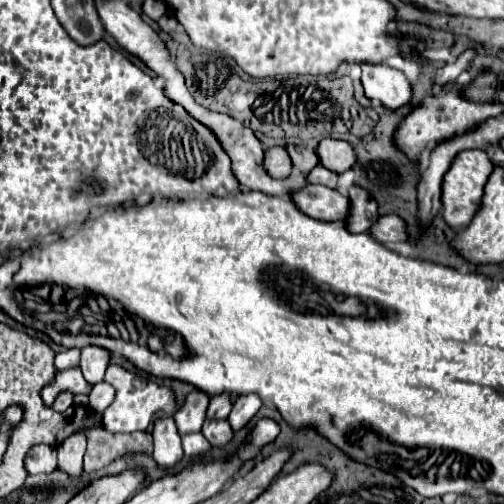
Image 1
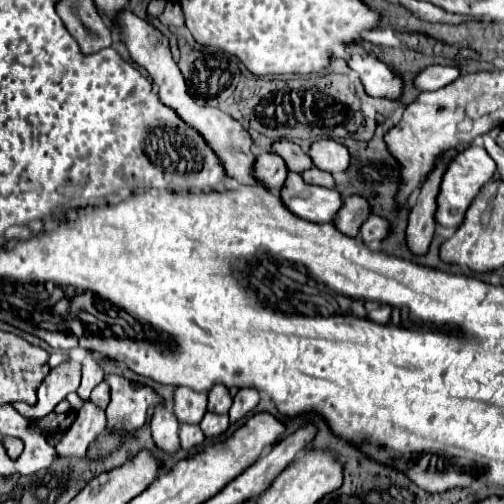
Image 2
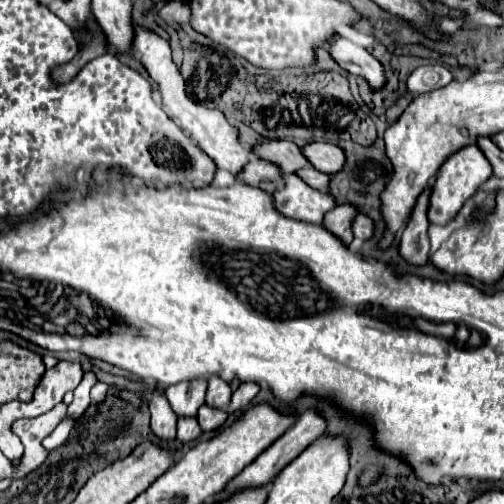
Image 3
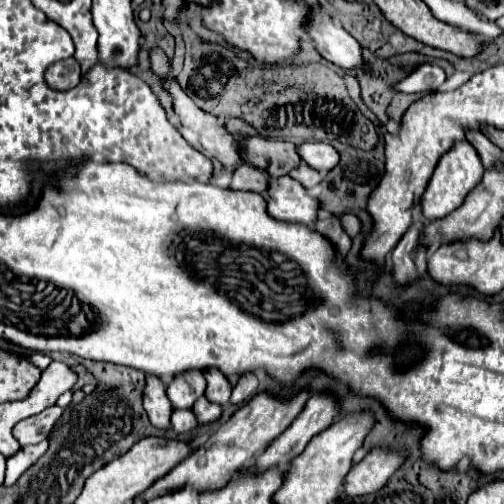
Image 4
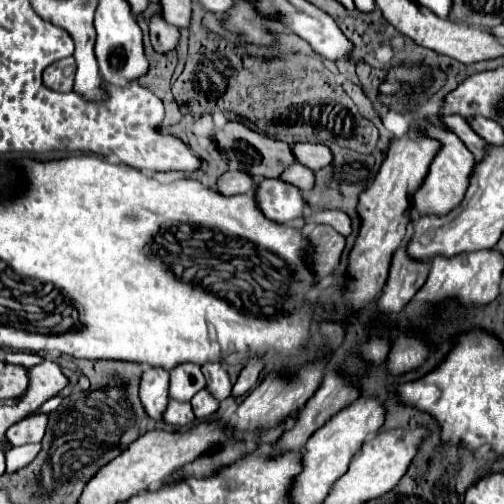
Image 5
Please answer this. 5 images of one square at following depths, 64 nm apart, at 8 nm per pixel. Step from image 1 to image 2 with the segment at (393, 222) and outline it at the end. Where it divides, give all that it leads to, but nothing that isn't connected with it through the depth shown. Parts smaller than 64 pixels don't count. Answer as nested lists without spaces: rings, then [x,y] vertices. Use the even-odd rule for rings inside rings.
[[[368,216],[360,226],[360,238],[364,244],[374,244],[388,236],[388,222],[380,216]]]

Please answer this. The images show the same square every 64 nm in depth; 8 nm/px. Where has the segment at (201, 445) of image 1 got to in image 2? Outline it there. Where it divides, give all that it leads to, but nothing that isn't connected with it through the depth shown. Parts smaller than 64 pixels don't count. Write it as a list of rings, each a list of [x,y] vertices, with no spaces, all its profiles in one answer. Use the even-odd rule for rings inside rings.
[[[180,424],[180,444],[182,444],[184,450],[200,446],[202,442],[204,442],[204,434],[200,432],[200,426]]]

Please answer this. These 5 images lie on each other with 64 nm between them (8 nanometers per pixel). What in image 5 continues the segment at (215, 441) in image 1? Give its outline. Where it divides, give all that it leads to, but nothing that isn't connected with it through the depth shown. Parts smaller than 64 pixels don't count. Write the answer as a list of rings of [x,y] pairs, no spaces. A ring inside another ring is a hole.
[[[202,388],[200,392],[196,392],[196,396],[192,396],[190,404],[192,404],[192,410],[194,410],[196,418],[200,418],[200,420],[212,416],[218,410],[218,400],[212,398],[208,388]]]

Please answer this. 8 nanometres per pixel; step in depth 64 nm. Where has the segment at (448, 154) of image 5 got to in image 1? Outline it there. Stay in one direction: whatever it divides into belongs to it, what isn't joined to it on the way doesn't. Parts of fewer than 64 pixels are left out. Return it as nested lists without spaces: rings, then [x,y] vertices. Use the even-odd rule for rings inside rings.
[[[482,148],[464,150],[454,158],[454,162],[452,162],[452,166],[446,172],[444,182],[442,182],[442,208],[444,208],[442,218],[448,226],[464,228],[470,224],[472,216],[476,214],[476,208],[480,206],[484,184],[486,184],[488,176],[492,174],[492,170],[494,170],[494,164],[492,164],[488,152]]]

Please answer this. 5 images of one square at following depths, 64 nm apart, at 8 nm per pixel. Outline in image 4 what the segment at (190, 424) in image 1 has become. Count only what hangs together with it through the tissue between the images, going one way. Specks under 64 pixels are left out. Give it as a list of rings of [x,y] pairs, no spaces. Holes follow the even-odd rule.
[[[188,370],[174,376],[168,384],[168,398],[174,408],[192,408],[206,390],[206,378],[200,370]]]

